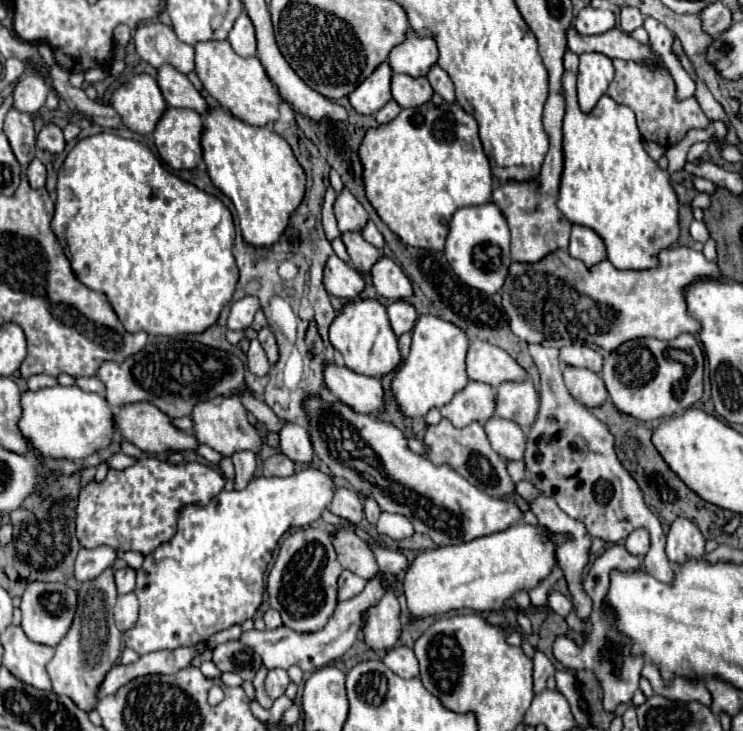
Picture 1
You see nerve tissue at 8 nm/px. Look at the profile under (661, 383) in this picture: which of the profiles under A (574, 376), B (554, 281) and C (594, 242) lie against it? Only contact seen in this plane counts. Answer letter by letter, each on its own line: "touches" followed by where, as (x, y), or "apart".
A: touches (605, 386)
B: touches (653, 338)
C: apart

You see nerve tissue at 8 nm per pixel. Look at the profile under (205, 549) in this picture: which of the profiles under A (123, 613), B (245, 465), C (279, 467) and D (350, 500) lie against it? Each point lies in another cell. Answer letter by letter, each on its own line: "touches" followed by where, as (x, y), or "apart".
A: touches (138, 612)
B: touches (245, 487)
C: touches (279, 476)
D: touches (333, 497)

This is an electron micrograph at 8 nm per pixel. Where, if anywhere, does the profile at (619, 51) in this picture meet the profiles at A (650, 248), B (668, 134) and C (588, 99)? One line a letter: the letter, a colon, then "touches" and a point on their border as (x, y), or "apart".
A: touches (573, 52)
B: touches (635, 62)
C: touches (598, 53)

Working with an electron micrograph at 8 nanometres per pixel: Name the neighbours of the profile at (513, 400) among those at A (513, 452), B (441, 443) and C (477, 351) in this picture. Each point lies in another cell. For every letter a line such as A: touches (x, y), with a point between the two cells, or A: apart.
A: touches (511, 420)
B: apart
C: touches (511, 380)

